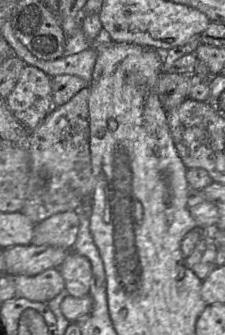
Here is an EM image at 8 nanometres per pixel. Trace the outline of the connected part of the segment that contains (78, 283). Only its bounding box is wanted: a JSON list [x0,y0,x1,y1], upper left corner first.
[58,251,92,298]

